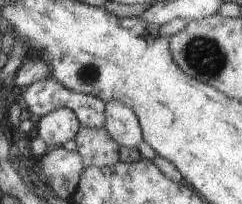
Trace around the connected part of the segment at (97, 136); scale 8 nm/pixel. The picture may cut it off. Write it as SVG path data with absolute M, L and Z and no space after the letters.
M83 126L75 137L76 151L83 157L86 166L105 168L118 165L119 143L103 128Z

